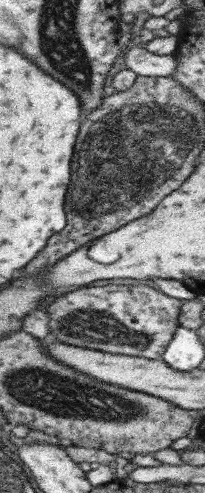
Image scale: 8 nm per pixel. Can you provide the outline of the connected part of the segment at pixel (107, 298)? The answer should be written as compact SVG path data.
M147 285L80 287L45 306L44 310L51 313L48 340L115 354L161 359L173 337L177 336L177 330L181 329L178 320L183 302Z

